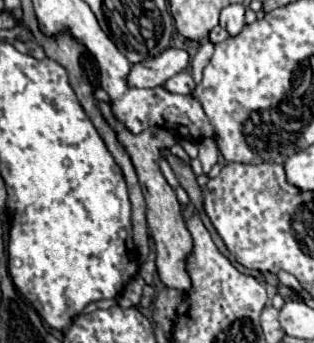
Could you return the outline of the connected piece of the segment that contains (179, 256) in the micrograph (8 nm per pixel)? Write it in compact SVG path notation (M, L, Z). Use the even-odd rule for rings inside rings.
M99 101L97 107L101 109L105 121L113 127L113 131L117 133L117 139L119 143L125 147L125 151L129 153L133 165L135 165L135 171L139 175L139 183L143 187L143 195L145 195L145 201L147 201L147 227L149 227L149 233L155 241L155 251L157 251L157 273L161 277L161 281L167 285L167 287L173 287L173 289L181 289L181 291L187 291L191 287L191 281L187 277L187 271L185 271L185 257L191 253L191 235L185 227L185 221L183 221L183 215L181 215L181 207L175 199L175 191L167 185L165 177L161 175L159 171L159 159L161 159L161 149L163 147L171 147L175 143L173 135L169 135L169 131L163 131L153 127L153 129L145 129L143 133L139 135L133 135L129 133L119 121L115 121L111 109L109 109L109 103L105 101Z

